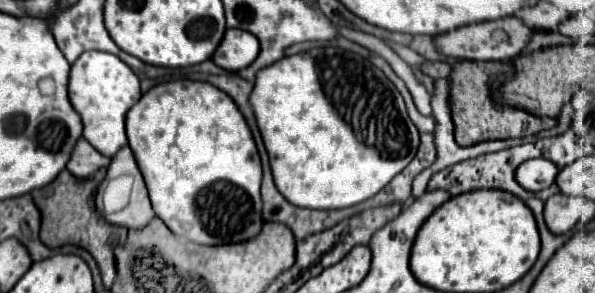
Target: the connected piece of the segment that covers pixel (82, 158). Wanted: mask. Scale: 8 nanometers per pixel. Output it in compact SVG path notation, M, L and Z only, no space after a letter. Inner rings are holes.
M80 138L66 168L68 168L76 178L88 178L88 176L92 176L94 172L98 172L100 168L108 168L108 164L110 164L110 158L102 156L96 148L92 148L92 144L90 144L88 140Z

